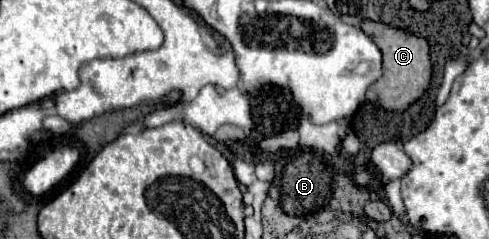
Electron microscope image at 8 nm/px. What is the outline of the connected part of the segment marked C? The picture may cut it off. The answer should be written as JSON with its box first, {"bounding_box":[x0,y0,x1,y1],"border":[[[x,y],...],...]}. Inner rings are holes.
{"bounding_box":[361,21,431,113],"border":[[[363,21],[361,29],[365,35],[373,39],[373,43],[381,49],[383,53],[383,75],[379,81],[373,83],[371,91],[373,95],[367,93],[369,101],[375,103],[377,107],[383,107],[385,111],[393,113],[403,113],[411,103],[415,103],[429,87],[431,81],[431,59],[429,59],[429,43],[425,39],[417,39],[415,35],[387,27],[383,23],[375,21]]]}

